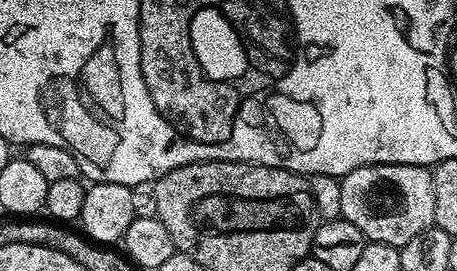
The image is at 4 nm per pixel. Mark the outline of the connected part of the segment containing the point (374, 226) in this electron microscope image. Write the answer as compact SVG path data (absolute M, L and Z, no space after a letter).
M364 165L355 167L355 171L340 178L343 195L341 217L355 223L359 231L363 231L366 242L387 243L388 245L402 246L419 231L430 228L434 224L435 215L435 187L433 186L432 172L424 165Z

